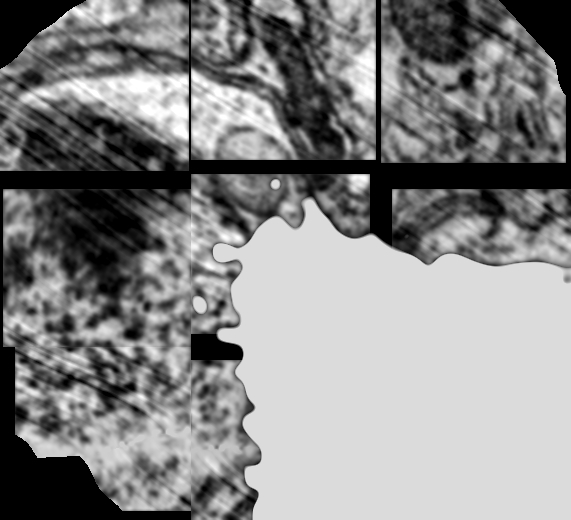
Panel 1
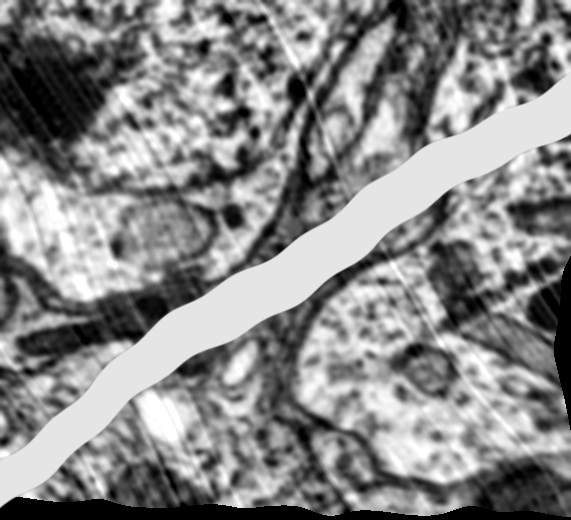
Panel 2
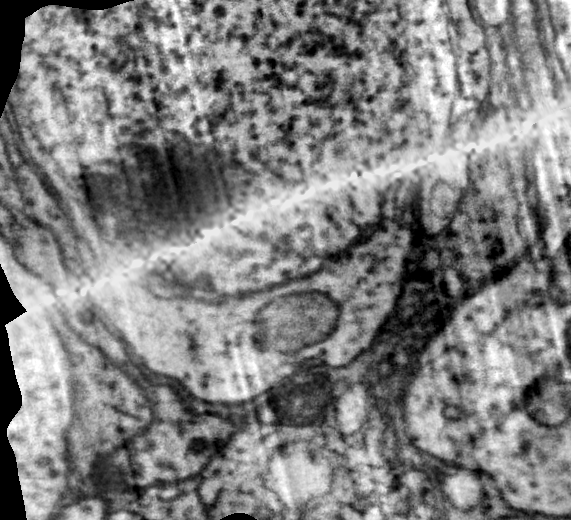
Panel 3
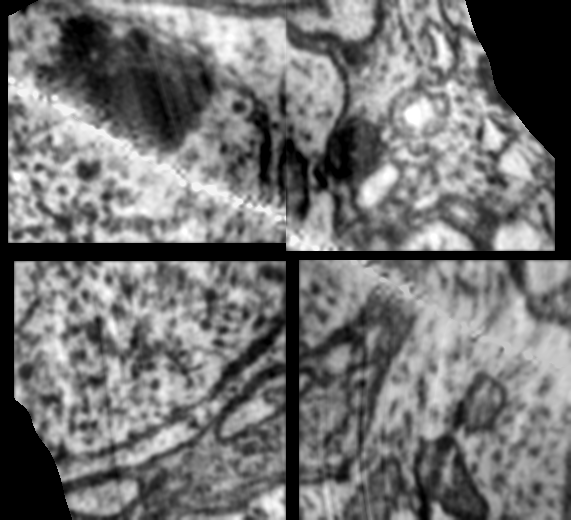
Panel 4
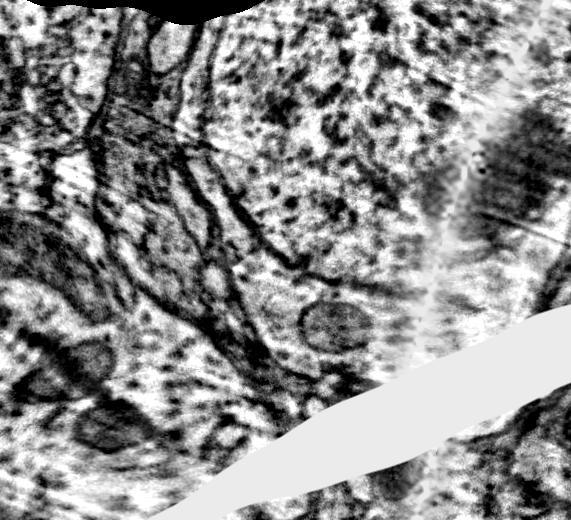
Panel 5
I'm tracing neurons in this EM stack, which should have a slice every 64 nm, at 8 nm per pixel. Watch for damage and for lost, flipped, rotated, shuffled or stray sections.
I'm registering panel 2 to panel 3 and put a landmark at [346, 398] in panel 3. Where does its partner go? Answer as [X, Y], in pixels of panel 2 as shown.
[237, 354]

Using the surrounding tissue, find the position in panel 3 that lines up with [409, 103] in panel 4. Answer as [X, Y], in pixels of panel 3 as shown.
[286, 469]

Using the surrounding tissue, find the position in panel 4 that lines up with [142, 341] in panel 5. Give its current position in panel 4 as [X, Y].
[400, 426]

